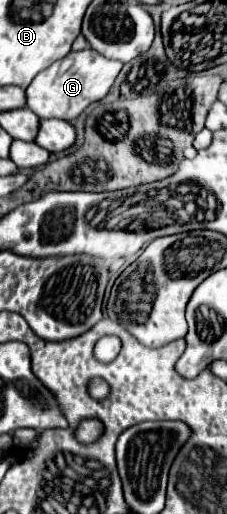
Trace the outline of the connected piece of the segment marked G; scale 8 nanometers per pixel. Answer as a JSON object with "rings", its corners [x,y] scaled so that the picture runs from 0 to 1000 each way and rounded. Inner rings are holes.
{"rings":[[[383,91],[366,99],[313,99],[304,107],[286,107],[278,115],[242,119],[225,130],[207,130],[198,138],[181,138],[137,165],[119,169],[119,208],[172,224],[181,232],[286,232],[286,235],[322,235],[339,232],[401,200],[445,196],[480,173],[498,169],[524,138],[533,138],[542,123],[533,119],[498,119],[471,111],[445,111],[419,95]]]}

